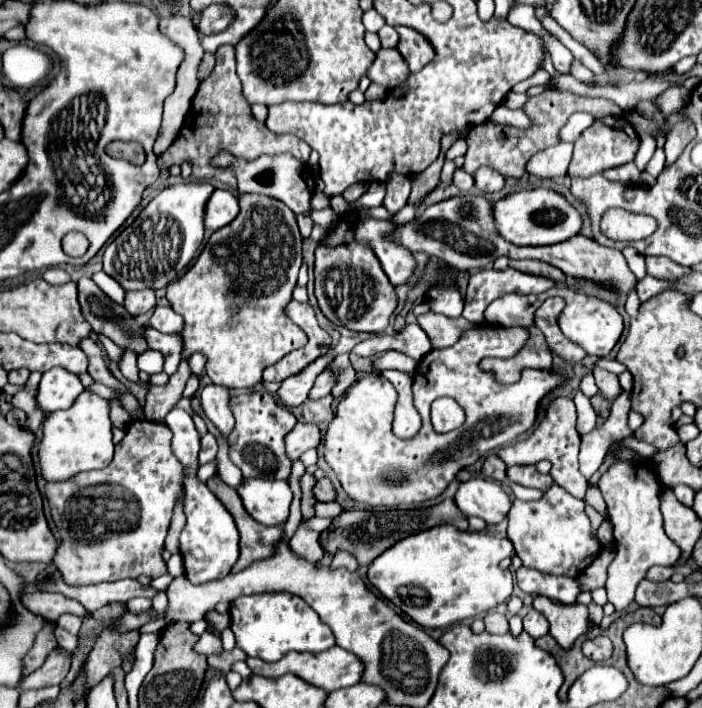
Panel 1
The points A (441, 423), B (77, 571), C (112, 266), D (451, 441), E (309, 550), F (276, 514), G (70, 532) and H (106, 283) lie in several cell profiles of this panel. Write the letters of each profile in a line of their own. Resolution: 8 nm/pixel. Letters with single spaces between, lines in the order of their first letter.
A
B G
C
D
E
F
H

